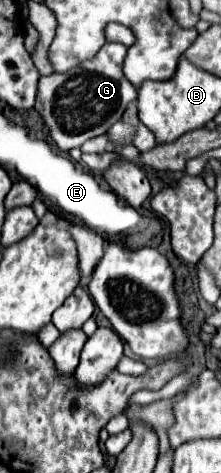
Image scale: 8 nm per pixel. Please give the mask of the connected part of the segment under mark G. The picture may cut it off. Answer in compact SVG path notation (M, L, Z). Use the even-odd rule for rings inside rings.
M106 42L96 58L86 60L64 74L54 72L40 78L36 110L42 114L52 132L54 144L62 152L80 148L86 140L106 134L108 128L120 120L120 114L124 114L128 102L136 98L136 86L132 86L122 72L126 52L128 48L124 44Z

